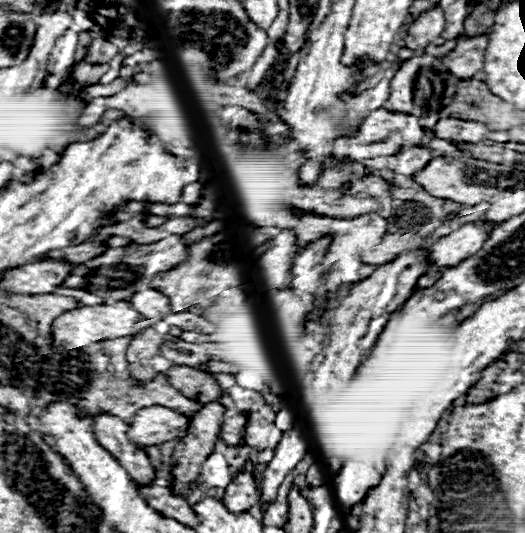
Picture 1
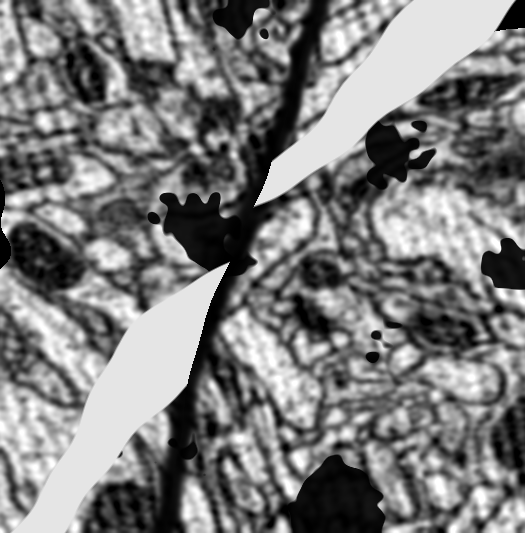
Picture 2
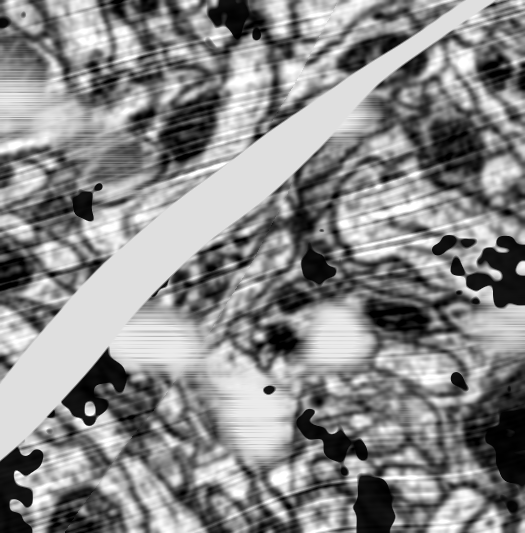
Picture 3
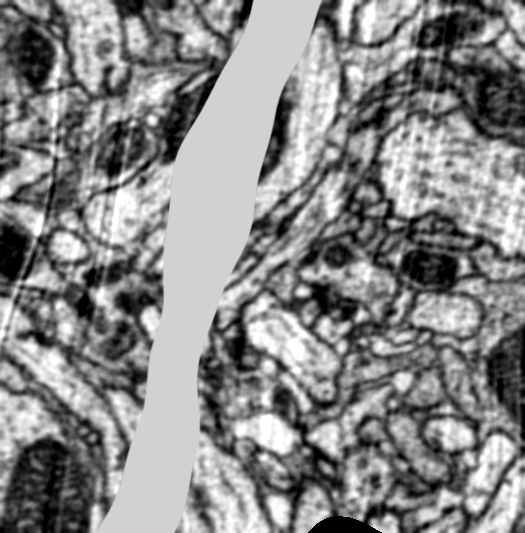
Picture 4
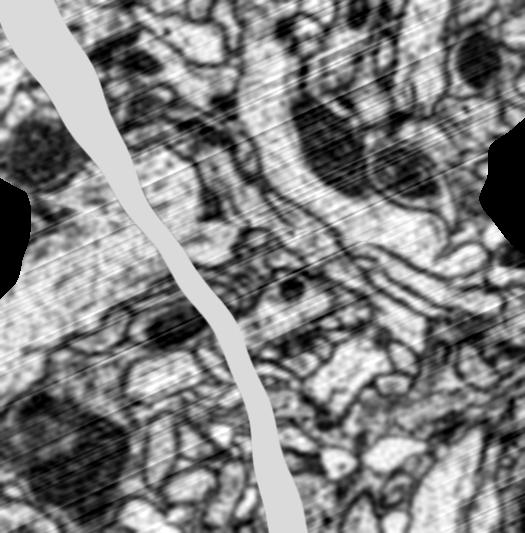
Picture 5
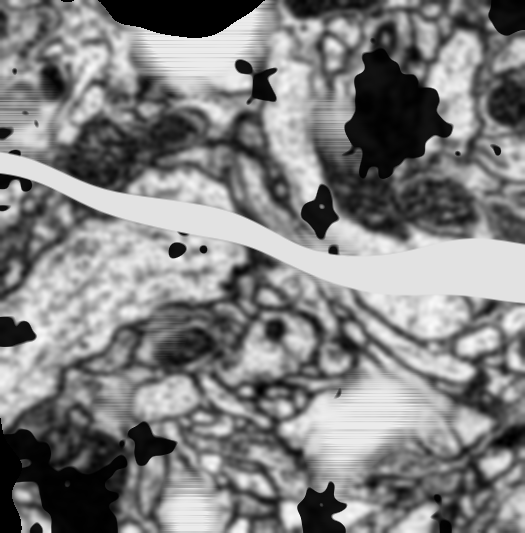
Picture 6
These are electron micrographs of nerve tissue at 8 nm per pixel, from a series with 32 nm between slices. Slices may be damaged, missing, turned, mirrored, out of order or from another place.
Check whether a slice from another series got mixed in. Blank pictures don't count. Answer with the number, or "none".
none

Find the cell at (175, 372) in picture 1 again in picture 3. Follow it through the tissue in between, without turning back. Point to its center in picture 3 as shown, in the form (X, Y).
(388, 435)

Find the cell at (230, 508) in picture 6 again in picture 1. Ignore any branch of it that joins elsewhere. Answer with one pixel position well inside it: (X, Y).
(194, 449)

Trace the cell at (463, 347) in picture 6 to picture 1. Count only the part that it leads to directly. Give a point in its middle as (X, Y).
(451, 250)

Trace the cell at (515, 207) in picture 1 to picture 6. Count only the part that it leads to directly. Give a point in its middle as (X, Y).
(514, 321)

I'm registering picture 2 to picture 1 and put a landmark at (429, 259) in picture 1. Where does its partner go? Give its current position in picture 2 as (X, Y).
(131, 263)

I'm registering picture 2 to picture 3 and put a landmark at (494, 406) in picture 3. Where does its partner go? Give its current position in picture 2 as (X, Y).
(522, 412)

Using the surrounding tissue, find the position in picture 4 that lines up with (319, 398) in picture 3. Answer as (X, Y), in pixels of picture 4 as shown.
(366, 360)

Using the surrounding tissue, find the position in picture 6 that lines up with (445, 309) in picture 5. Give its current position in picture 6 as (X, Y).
(414, 371)

